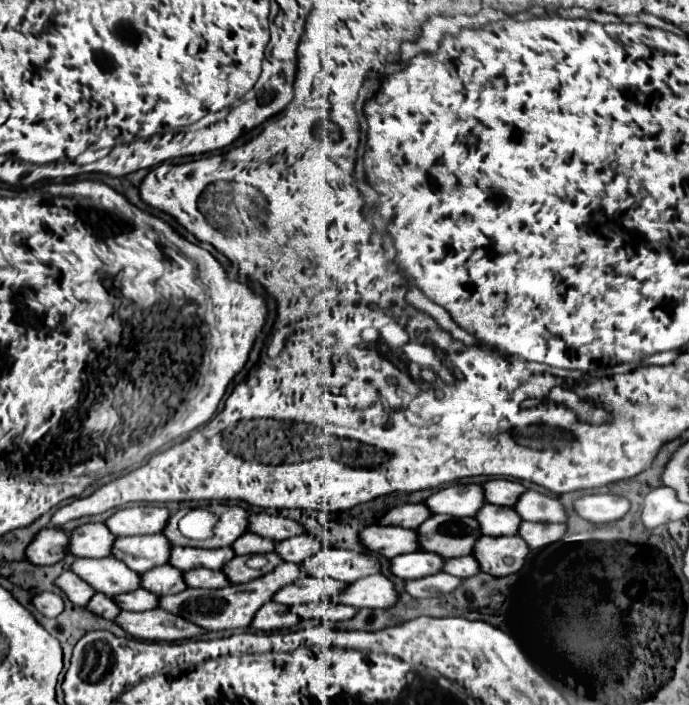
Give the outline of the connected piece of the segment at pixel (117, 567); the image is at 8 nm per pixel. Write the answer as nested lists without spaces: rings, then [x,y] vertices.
[[[112,556],[106,558],[84,558],[84,560],[74,560],[70,570],[90,584],[96,592],[104,592],[108,596],[120,594],[120,592],[130,592],[138,588],[138,578],[140,574],[132,572],[130,568],[124,568],[120,560],[112,560]]]

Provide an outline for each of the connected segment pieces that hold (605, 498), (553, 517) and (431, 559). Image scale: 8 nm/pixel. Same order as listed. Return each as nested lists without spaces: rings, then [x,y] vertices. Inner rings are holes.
[[[584,494],[574,500],[574,512],[588,522],[612,522],[628,512],[628,500],[614,494]]]
[[[528,490],[520,494],[520,498],[514,504],[514,510],[522,520],[530,520],[530,522],[564,522],[566,520],[566,512],[562,504],[556,498],[540,494],[536,490]]]
[[[410,552],[390,560],[390,572],[402,580],[416,580],[440,572],[444,558],[432,552]]]

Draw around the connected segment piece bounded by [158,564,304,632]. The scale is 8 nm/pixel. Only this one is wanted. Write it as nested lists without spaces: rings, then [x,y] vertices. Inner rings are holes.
[[[278,564],[272,572],[266,576],[260,576],[252,582],[246,584],[232,584],[226,588],[218,590],[198,590],[198,588],[188,588],[178,594],[168,594],[158,598],[158,608],[172,612],[176,616],[182,616],[184,620],[208,630],[208,632],[218,632],[218,630],[236,630],[236,628],[248,628],[252,622],[252,616],[258,612],[258,608],[266,602],[272,600],[272,594],[280,590],[286,584],[292,584],[292,580],[302,578],[304,574],[300,572],[298,564]]]

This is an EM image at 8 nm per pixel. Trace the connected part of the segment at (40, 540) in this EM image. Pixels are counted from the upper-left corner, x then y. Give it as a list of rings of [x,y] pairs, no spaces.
[[[44,528],[28,544],[28,548],[26,548],[26,560],[32,562],[32,564],[36,564],[36,566],[56,564],[56,562],[60,562],[66,556],[66,552],[64,552],[64,548],[68,548],[68,542],[66,540],[68,540],[68,534],[64,530],[60,530],[60,528]]]

